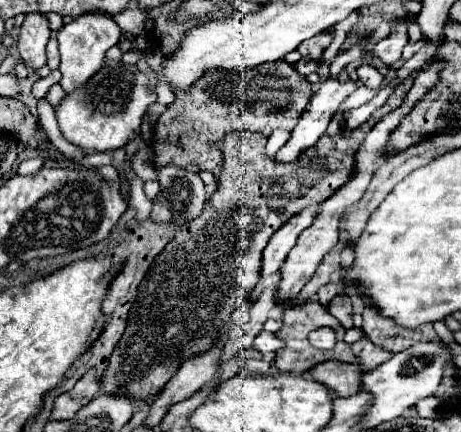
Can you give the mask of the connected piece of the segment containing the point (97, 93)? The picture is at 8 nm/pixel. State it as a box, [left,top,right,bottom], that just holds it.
[55,64,159,152]

